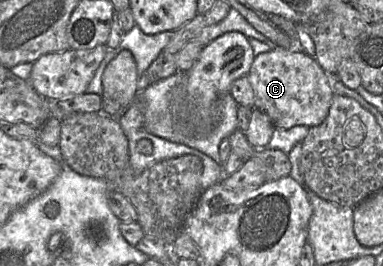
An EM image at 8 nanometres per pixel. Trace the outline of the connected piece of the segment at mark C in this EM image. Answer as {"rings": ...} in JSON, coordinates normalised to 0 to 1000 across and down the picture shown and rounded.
{"rings":[[[773,150],[765,180],[721,180],[663,214],[645,293],[663,342],[663,406],[687,417],[708,451],[718,481],[757,485],[775,470],[807,481],[836,470],[856,432],[867,365],[867,293],[828,229],[775,173]]]}

